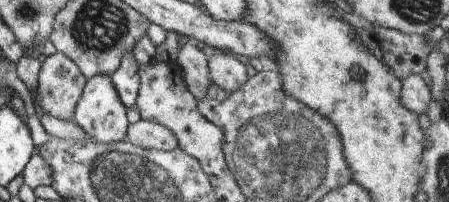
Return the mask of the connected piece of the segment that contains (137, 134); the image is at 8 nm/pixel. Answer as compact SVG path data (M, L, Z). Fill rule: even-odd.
M141 118L128 125L124 140L136 147L158 151L170 151L178 146L175 135L168 128Z

